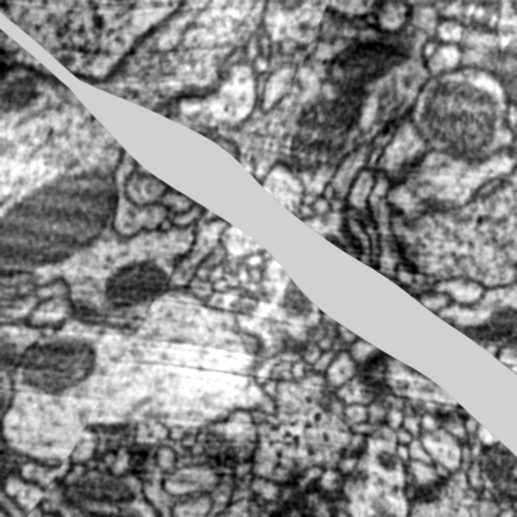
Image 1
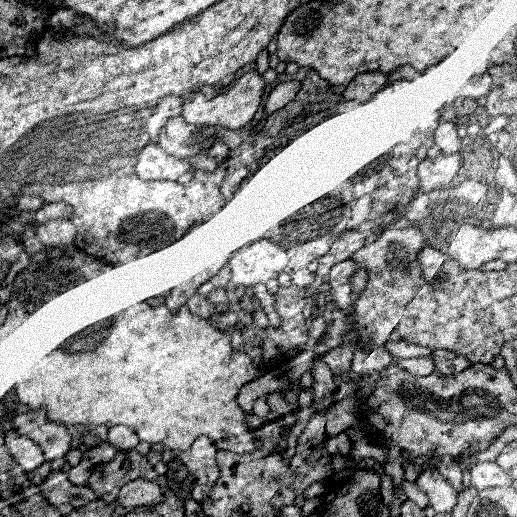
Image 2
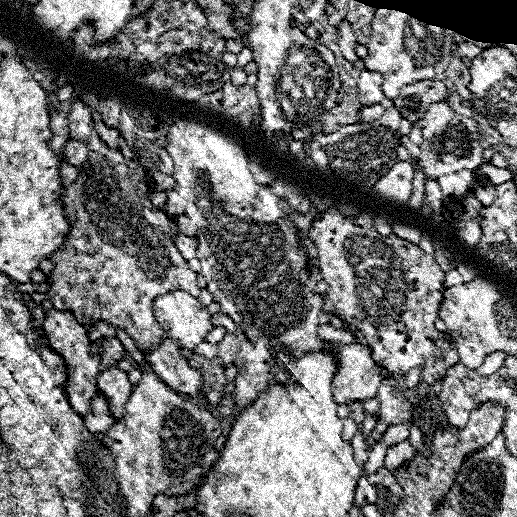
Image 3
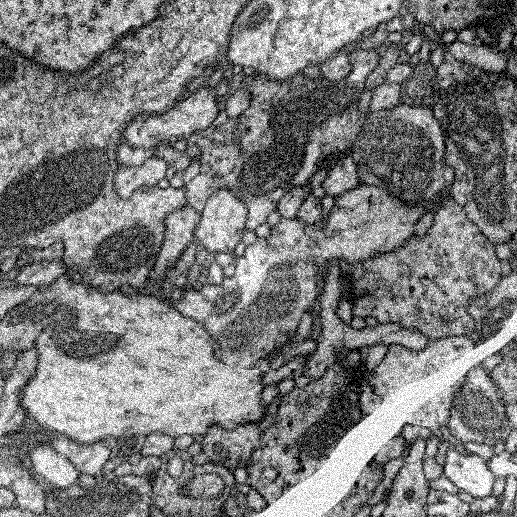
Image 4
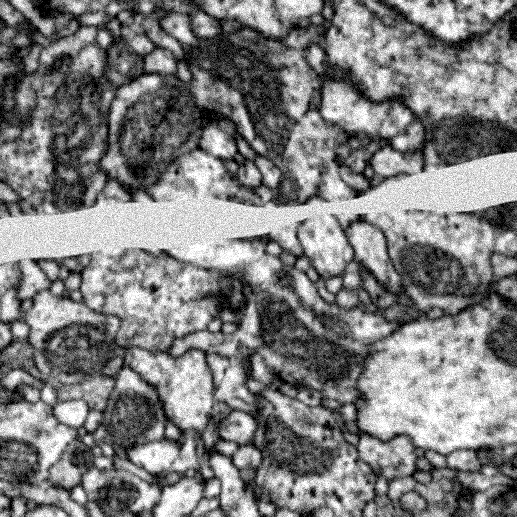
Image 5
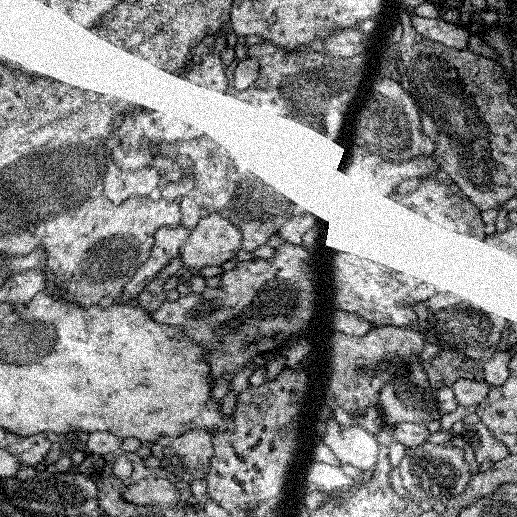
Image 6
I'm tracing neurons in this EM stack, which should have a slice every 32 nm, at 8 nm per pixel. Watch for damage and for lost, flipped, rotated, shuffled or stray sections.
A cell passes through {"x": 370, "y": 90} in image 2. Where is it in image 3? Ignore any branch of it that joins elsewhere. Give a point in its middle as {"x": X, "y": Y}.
{"x": 77, "y": 153}

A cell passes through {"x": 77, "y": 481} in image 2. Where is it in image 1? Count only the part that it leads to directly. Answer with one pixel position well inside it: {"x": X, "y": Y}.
{"x": 123, "y": 457}

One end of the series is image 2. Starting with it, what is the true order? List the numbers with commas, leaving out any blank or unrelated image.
2, 1, 6, 4, 5, 3

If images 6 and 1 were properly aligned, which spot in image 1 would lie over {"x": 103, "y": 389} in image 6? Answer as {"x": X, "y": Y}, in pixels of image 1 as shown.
{"x": 155, "y": 375}

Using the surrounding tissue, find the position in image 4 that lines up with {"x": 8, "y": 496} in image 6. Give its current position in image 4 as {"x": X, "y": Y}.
{"x": 71, "y": 507}

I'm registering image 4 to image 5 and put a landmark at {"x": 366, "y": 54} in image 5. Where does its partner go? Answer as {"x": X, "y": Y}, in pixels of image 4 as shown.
{"x": 165, "y": 74}

